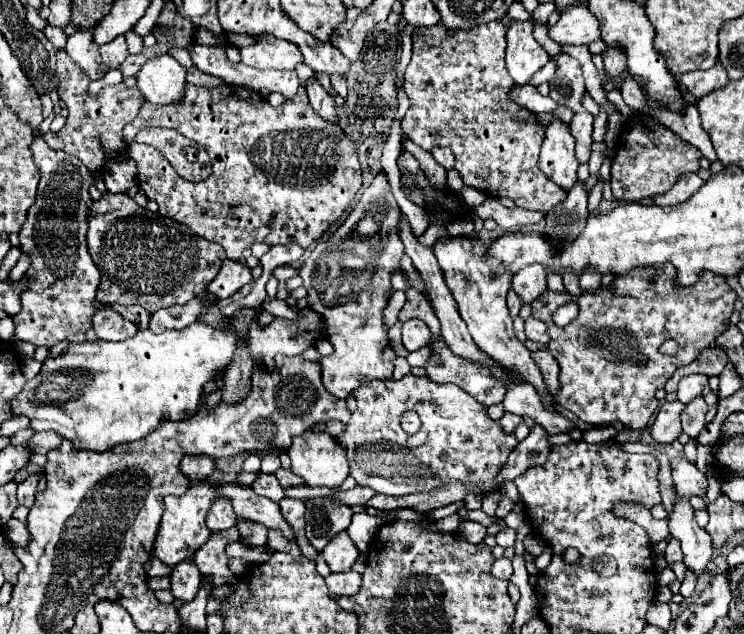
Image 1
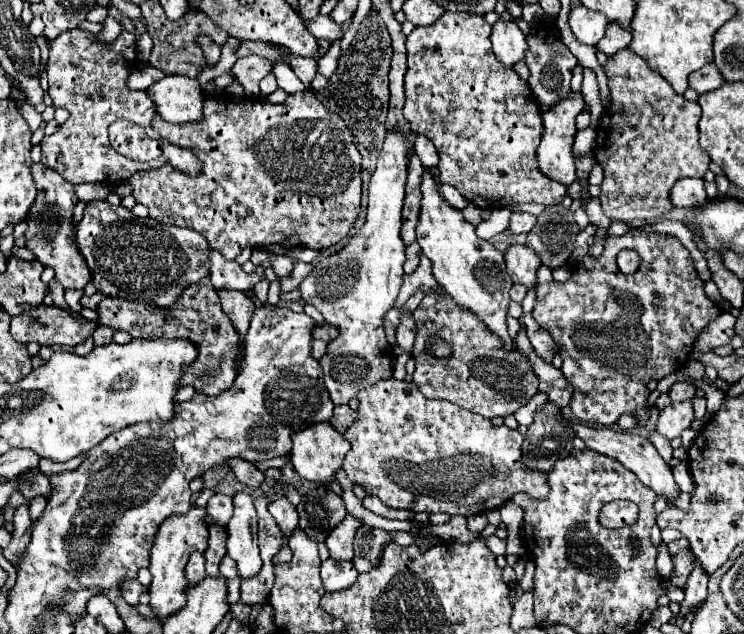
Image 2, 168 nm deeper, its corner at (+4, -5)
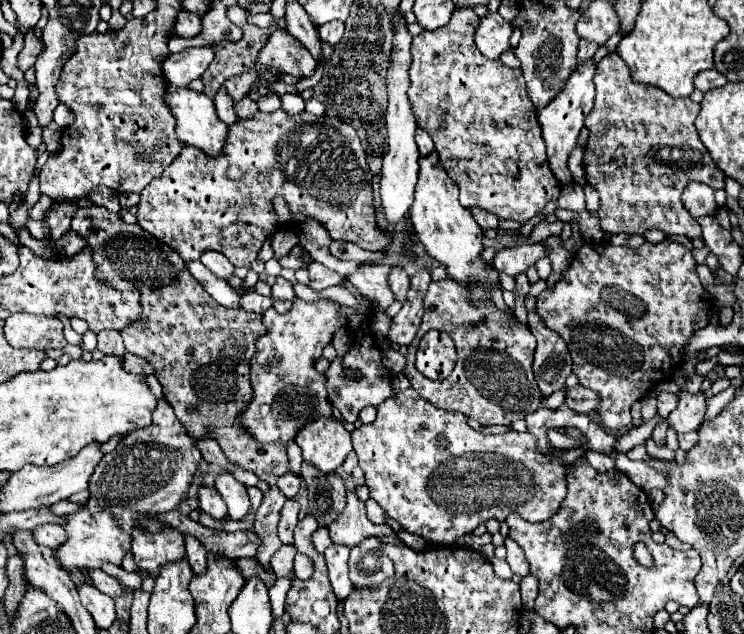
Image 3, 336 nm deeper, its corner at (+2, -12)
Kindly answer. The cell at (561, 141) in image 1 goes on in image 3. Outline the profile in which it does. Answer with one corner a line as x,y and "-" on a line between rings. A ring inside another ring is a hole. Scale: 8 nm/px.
594,58
586,60
584,64
578,64
578,68
566,80
566,86
562,88
562,92
558,92
558,96
546,108
538,112
538,122
540,122
542,136
548,150
550,170
562,184
566,184
572,178
568,170
568,156
576,148
576,138
580,134
580,128
584,126
584,118
592,112
592,106
594,106
594,82
592,82
594,72
596,72

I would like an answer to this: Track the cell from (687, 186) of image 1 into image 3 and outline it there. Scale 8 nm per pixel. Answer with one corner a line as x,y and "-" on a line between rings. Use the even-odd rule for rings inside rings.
690,182
684,188
682,200
684,200
688,212
694,218
716,216
716,212
718,212
718,206
714,202
714,190
710,186
706,186
706,184
694,184
694,182

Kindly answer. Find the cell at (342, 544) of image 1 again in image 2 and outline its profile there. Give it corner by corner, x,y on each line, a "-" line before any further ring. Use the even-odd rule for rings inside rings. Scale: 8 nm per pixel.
346,515
346,519
336,527
332,529
332,533
328,535
328,549
330,549
330,557
334,561
352,561
354,553
352,553
352,539
354,539
354,531
360,527
362,523
352,517
352,515

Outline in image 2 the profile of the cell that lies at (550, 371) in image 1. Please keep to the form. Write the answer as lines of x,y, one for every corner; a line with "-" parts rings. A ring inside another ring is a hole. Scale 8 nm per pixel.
522,325
522,331
520,335
516,337
514,341
516,349
520,351
520,355
524,355
528,359
528,363
532,365
532,371
536,373
538,377
538,391
540,393
546,393
548,395
548,401
552,405
556,405
558,409
566,407
570,403
570,397
572,397
572,385
568,385
566,377
562,375
560,369
556,369
552,363
544,361
542,357
538,357
524,333
524,325

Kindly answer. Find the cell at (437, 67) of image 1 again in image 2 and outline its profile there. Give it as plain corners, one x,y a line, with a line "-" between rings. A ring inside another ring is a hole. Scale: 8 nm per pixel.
444,13
428,27
416,27
408,39
408,71
406,71
406,105
404,117
418,135
428,137
440,155
440,179
456,187
470,203
480,209
498,209
510,203
562,203
566,189
548,181
538,171
536,149
544,127
540,105
530,87
512,69
504,69
492,53
492,25
476,13

